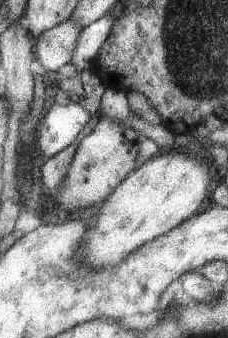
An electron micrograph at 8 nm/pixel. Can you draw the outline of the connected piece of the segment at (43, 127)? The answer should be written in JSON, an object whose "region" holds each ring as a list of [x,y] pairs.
{"region":[[[78,102],[71,105],[53,103],[32,132],[38,136],[36,145],[42,150],[42,156],[51,158],[73,144],[77,131],[89,122],[89,118],[91,115]]]}

